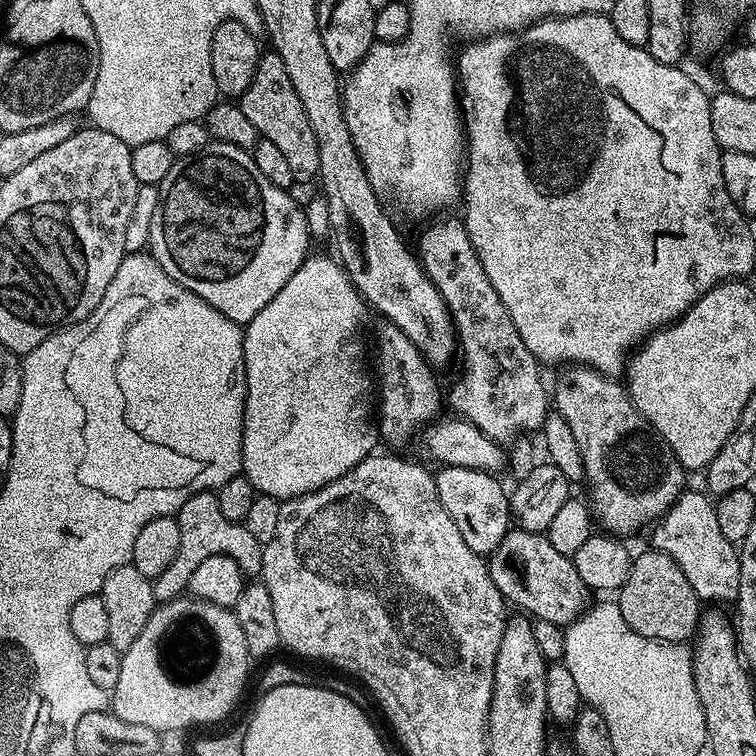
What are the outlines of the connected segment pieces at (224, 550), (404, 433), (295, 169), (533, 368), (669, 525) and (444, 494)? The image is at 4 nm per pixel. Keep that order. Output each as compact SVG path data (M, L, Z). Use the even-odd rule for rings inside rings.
M215 491L194 494L180 507L175 517L178 522L178 554L174 554L174 562L170 562L170 566L166 566L166 570L162 570L162 574L158 574L152 581L157 605L181 599L188 592L190 574L194 574L194 569L206 558L234 558L234 562L238 562L238 566L248 578L256 578L263 573L264 550L258 538L254 538L254 534L246 530L243 522L230 522L230 518L223 516L222 510L218 510Z
M387 322L381 325L380 333L376 336L376 372L374 368L378 381L378 436L383 443L385 440L396 447L393 449L400 450L415 434L419 424L432 419L435 421L441 415L440 388L436 385L437 373L416 349L414 342L410 342L410 338L406 338L398 326Z
M268 50L261 55L254 82L246 86L246 90L238 98L242 114L254 126L257 137L274 142L278 150L290 166L293 181L315 181L320 175L318 166L318 138L314 138L314 129L310 127L310 118L306 118L306 110L302 110L302 101L294 86L290 83L290 74L286 74L286 66L275 50Z
M456 219L430 225L420 238L418 255L424 272L432 279L450 310L462 356L464 352L464 378L452 388L452 404L460 411L457 413L501 446L507 445L507 440L515 441L522 430L530 434L528 432L534 428L543 429L544 419L550 411L550 392L544 389L544 380L540 377L542 365L530 350L526 350L526 342L522 342L514 322L510 322L510 314L506 306L502 306L498 290L490 286L490 278L486 278L486 270L482 270L482 262L463 223Z
M685 490L680 493L680 497L664 513L662 522L655 525L656 533L652 536L651 547L655 551L670 554L670 558L674 558L678 566L682 566L686 582L694 586L701 601L732 602L738 594L740 553L737 545L722 534L721 527L718 526L715 503L703 491L701 492Z
M444 466L439 471L435 473L438 498L446 514L454 518L458 534L462 534L466 546L470 546L474 554L485 558L491 556L510 530L510 496L506 488L504 492L503 486L496 481L499 479L490 472L470 470L462 466Z

